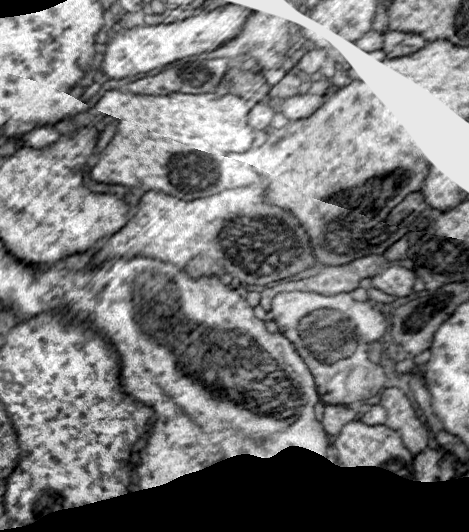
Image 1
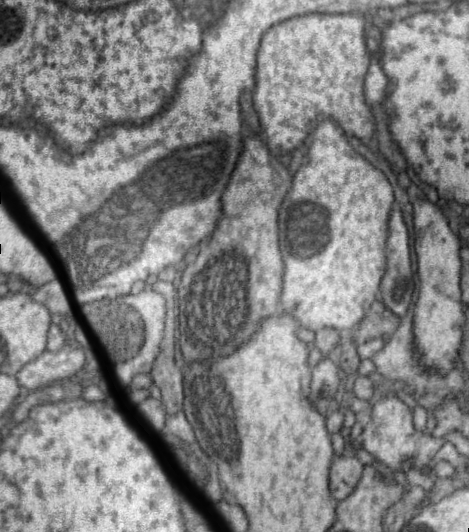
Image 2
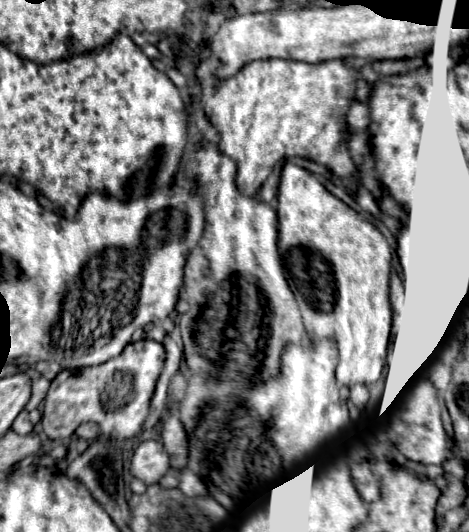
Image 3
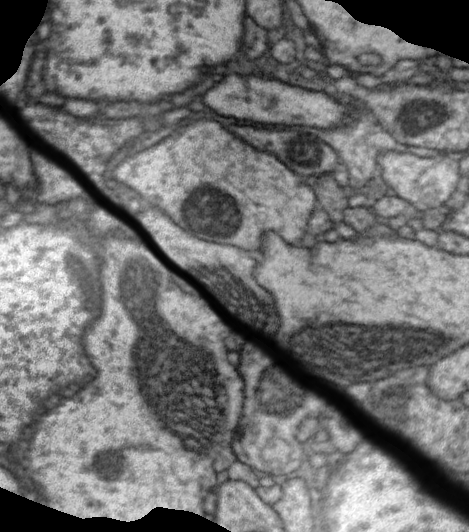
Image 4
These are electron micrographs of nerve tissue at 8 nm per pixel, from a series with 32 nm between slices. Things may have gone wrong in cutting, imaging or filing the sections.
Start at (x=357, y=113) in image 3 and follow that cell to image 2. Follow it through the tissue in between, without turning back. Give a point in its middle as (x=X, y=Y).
(x=375, y=85)

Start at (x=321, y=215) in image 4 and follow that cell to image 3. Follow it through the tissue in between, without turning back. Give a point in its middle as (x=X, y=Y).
(x=360, y=395)

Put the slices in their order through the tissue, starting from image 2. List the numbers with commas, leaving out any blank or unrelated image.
2, 1, 4, 3

